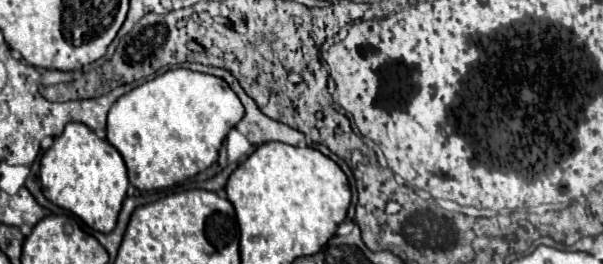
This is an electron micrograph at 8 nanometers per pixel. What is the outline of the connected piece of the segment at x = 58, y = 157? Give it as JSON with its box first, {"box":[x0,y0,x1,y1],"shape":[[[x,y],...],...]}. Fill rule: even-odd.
{"box":[40,123,128,233],"shape":[[[68,123],[64,133],[40,159],[40,183],[44,197],[54,205],[72,211],[86,227],[110,233],[116,225],[128,189],[128,175],[122,155],[84,123]]]}

